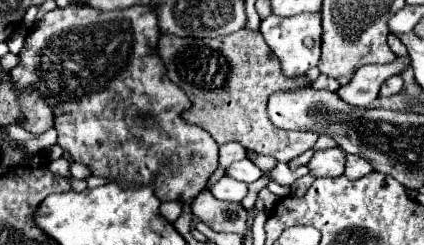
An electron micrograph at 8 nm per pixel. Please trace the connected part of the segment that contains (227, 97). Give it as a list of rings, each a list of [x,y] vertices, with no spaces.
[[[240,29],[214,39],[192,39],[160,33],[158,55],[166,67],[168,79],[176,83],[192,101],[192,107],[184,111],[182,117],[188,123],[206,129],[218,145],[238,141],[246,149],[260,155],[270,155],[284,163],[314,147],[318,139],[316,133],[286,131],[276,127],[268,117],[266,103],[270,93],[300,89],[306,85],[306,81],[304,77],[284,79],[278,57],[270,51],[260,33]]]

